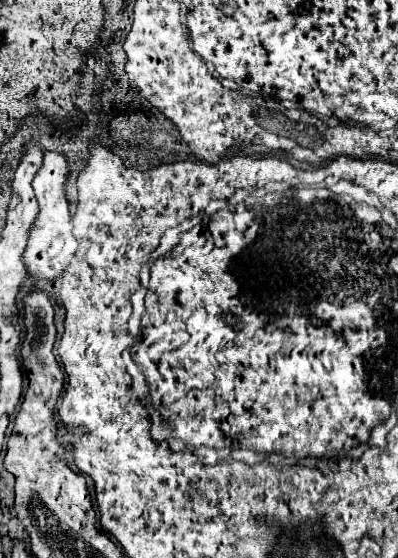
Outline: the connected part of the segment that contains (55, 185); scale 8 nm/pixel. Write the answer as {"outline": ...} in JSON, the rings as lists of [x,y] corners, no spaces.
{"outline":[[[46,150],[44,152],[44,164],[36,172],[32,180],[32,188],[36,194],[36,200],[40,204],[38,218],[30,230],[28,246],[24,252],[24,264],[36,278],[56,278],[64,272],[68,262],[74,258],[76,252],[76,238],[72,234],[72,222],[70,222],[70,208],[66,200],[66,180],[68,180],[68,162],[60,152]]]}

